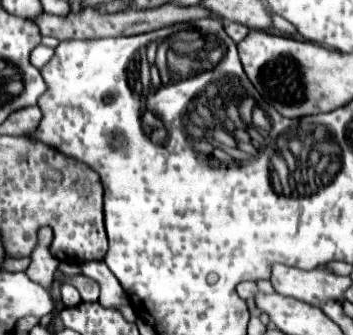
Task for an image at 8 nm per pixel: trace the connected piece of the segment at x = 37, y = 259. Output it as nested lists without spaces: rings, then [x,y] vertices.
[[[49,228],[39,230],[39,244],[31,254],[31,266],[25,272],[33,282],[43,286],[45,290],[51,290],[51,286],[55,282],[53,274],[55,274],[57,264],[59,264],[59,260],[53,258],[51,252],[47,250],[51,244],[51,238],[53,238],[53,232]]]

